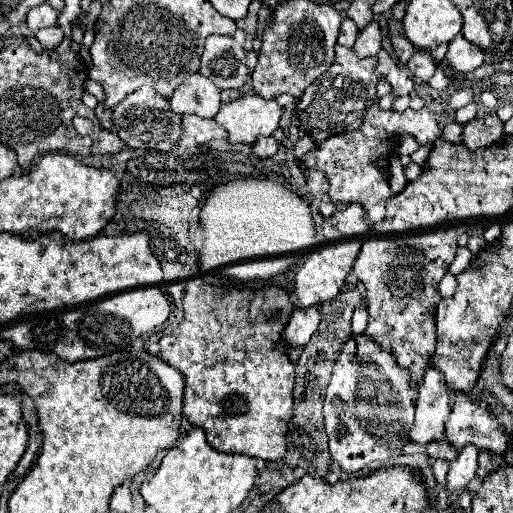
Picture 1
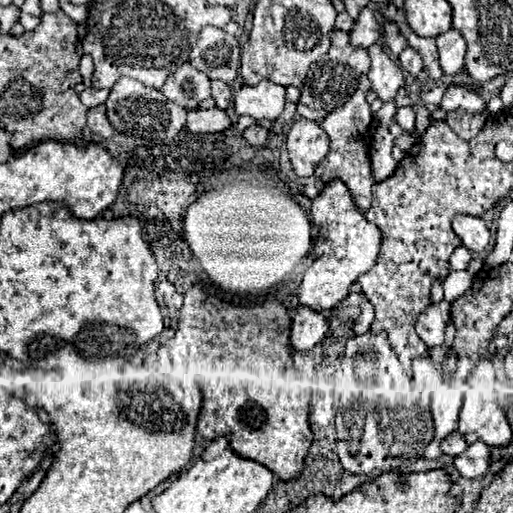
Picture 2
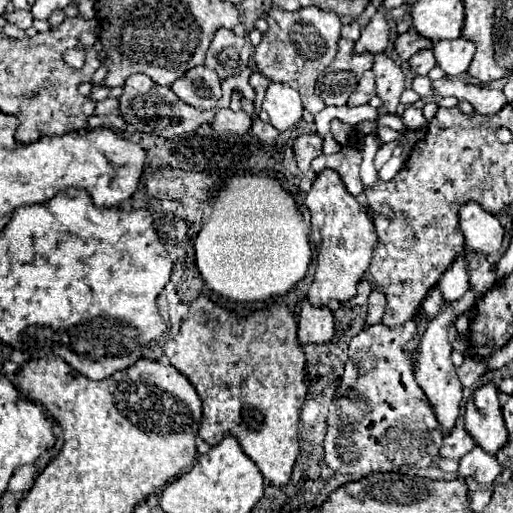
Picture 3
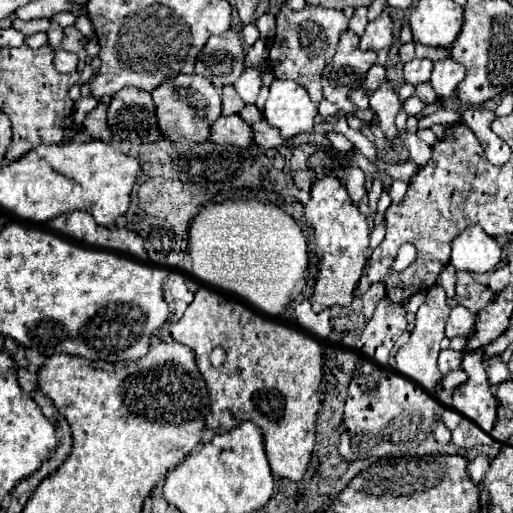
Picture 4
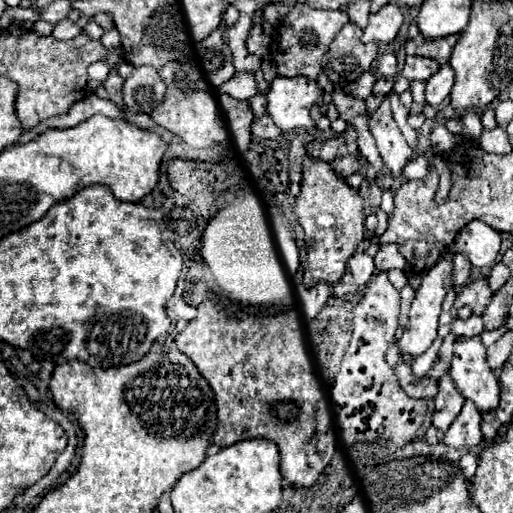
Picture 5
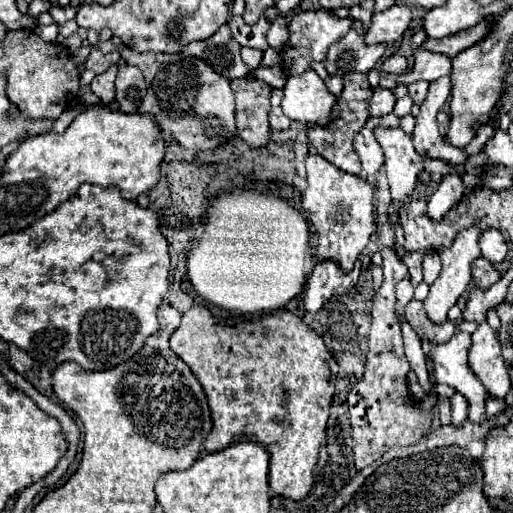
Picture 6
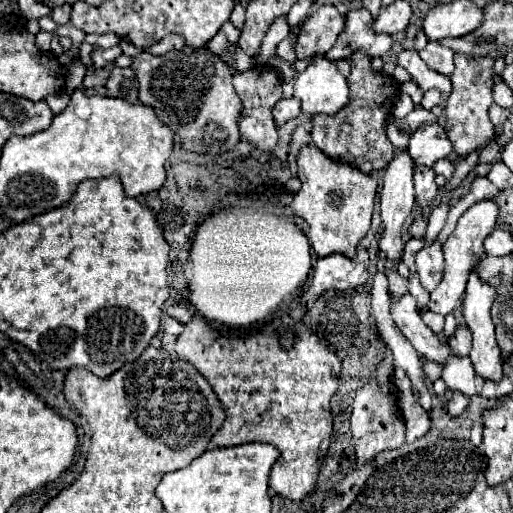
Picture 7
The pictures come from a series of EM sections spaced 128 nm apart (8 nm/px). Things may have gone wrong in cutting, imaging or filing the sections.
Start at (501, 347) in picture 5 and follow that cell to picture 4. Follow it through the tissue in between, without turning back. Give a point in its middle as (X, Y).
(498, 372)

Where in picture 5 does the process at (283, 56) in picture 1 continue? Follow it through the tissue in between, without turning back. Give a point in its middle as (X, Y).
(303, 36)

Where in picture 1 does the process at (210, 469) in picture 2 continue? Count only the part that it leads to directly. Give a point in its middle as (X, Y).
(193, 484)

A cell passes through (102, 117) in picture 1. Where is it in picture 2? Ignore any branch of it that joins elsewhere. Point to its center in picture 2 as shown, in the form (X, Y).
(94, 98)

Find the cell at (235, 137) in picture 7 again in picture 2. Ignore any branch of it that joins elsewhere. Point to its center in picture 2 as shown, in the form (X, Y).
(188, 88)

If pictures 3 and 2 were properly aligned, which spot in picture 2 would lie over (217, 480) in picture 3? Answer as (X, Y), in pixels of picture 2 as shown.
(220, 480)

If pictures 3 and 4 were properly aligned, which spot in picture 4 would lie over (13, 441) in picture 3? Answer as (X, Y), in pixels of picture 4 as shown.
(15, 443)

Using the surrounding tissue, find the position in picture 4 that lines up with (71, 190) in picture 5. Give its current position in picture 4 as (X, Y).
(53, 212)

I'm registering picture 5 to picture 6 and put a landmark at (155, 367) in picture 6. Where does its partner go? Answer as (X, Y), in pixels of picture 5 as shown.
(166, 366)

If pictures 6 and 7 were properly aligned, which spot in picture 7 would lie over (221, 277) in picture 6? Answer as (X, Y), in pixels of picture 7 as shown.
(220, 282)

